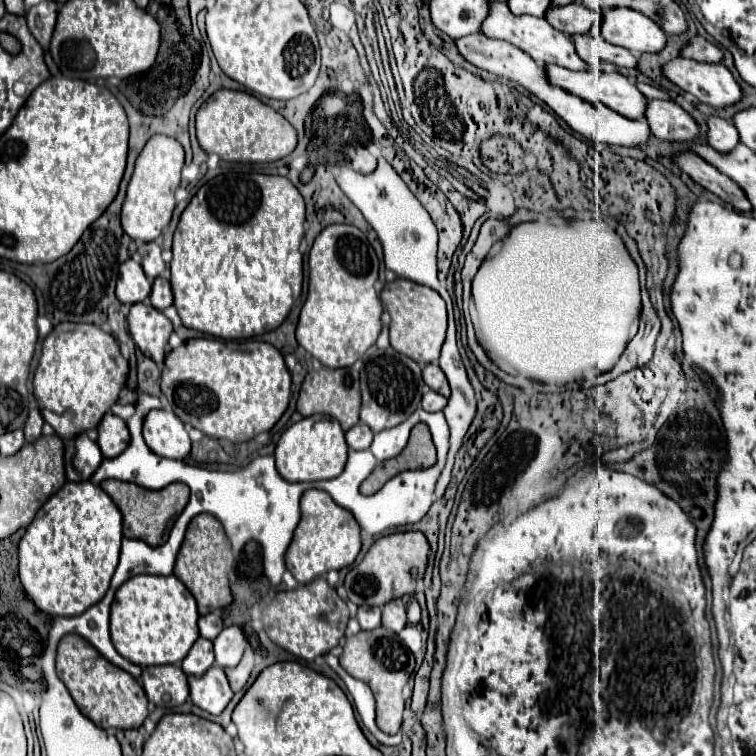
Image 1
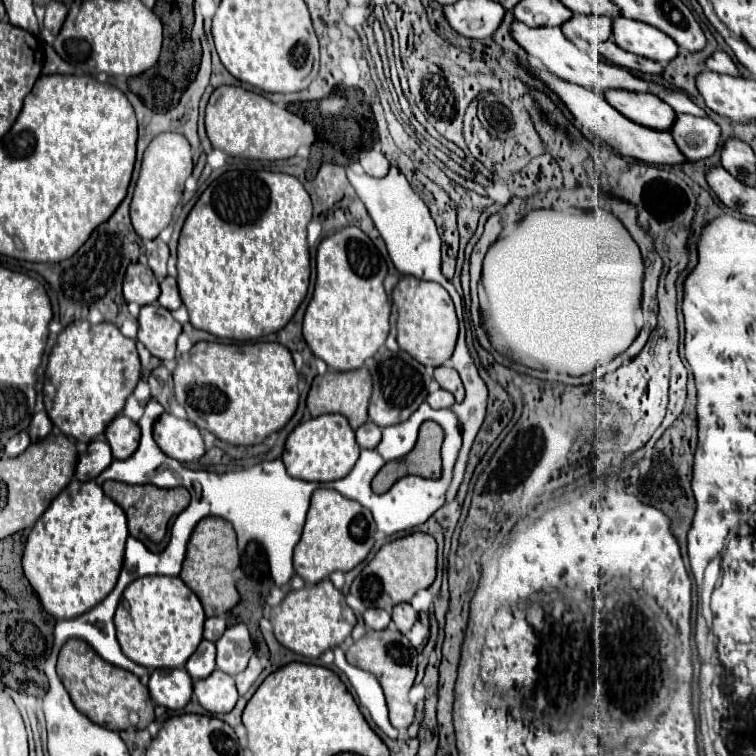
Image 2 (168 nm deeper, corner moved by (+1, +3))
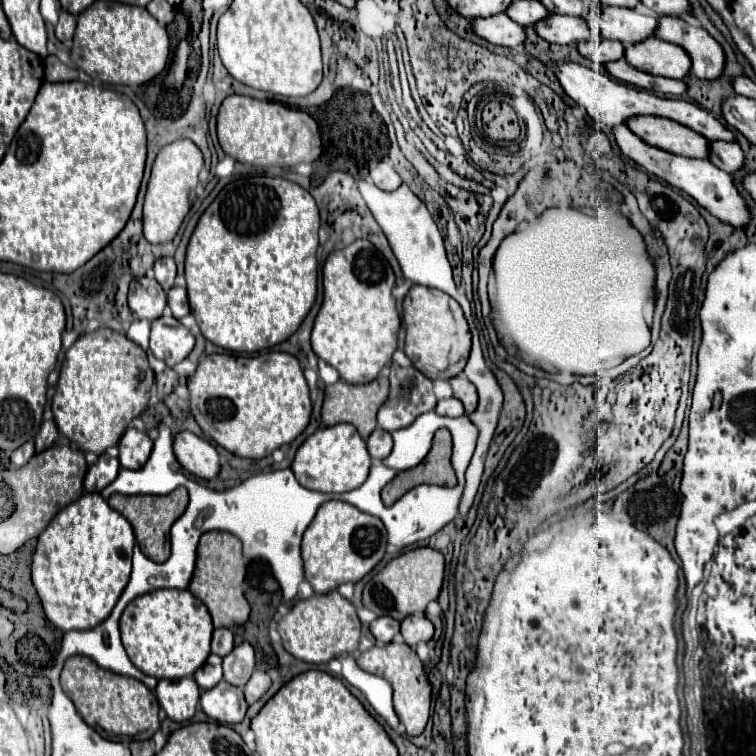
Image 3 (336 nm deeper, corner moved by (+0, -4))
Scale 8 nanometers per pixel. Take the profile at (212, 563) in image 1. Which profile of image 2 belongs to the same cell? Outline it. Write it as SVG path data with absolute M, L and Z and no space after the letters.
M204 517L190 535L180 579L198 595L206 617L224 615L238 603L240 597L232 577L232 571L238 565L240 565L240 553L236 547L236 535L232 525L220 517Z

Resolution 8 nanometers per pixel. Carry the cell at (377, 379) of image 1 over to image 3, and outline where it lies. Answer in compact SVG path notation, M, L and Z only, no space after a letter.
M391 364L391 394L377 412L377 422L383 430L401 430L409 426L417 416L431 412L437 406L433 394L433 382L417 368L401 368Z

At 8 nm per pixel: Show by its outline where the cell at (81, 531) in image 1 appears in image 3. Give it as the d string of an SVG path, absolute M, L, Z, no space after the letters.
M83 494L77 502L63 508L55 520L45 528L45 532L39 536L37 550L33 556L31 572L33 572L33 584L37 588L37 594L43 602L47 620L63 630L91 630L97 624L103 622L117 604L121 592L125 590L131 574L131 552L135 546L135 536L131 524L115 512L101 494Z

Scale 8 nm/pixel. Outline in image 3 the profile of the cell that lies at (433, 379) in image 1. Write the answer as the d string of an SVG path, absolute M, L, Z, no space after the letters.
M455 376L451 378L451 386L453 386L453 392L455 392L455 398L459 398L465 406L465 412L471 414L475 408L477 408L477 402L479 402L479 396L477 396L477 388L463 376Z

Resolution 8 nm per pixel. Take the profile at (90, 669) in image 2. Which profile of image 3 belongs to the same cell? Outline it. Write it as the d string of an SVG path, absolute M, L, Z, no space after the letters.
M71 656L61 672L63 692L73 700L83 720L103 736L129 736L133 740L149 740L159 730L157 696L139 680L117 676L99 668L87 656Z

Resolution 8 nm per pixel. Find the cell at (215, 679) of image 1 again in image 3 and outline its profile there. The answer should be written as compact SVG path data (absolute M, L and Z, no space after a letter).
M221 680L215 688L201 694L201 708L209 718L221 724L237 724L245 718L249 706L241 688Z

